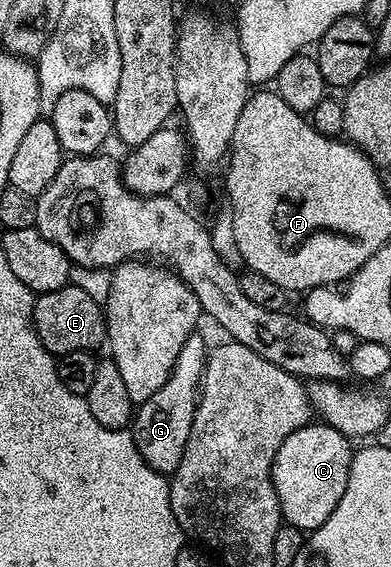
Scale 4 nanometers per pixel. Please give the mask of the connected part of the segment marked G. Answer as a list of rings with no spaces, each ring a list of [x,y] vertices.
[[[195,332],[184,340],[184,348],[180,348],[180,356],[176,356],[172,376],[164,380],[164,388],[156,388],[156,393],[137,407],[132,419],[134,443],[140,456],[144,456],[144,460],[156,472],[167,476],[173,474],[176,464],[180,464],[180,456],[184,456],[184,444],[188,444],[188,432],[192,432],[192,420],[198,407],[208,353],[208,345],[200,335]]]

